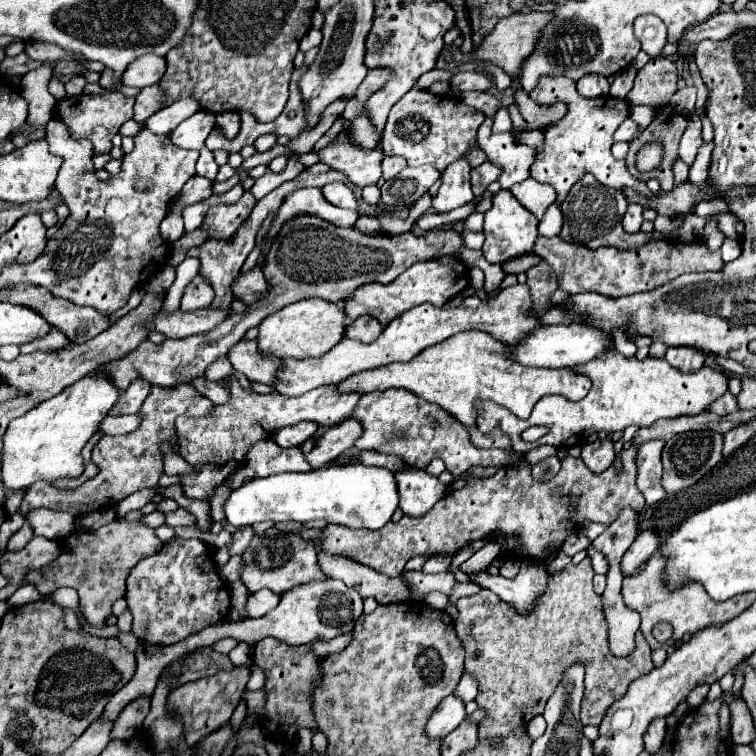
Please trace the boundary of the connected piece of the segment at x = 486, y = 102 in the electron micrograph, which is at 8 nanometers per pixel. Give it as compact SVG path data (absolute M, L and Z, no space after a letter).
M463 92L461 99L466 105L481 111L486 117L494 117L500 109L500 101L488 92Z

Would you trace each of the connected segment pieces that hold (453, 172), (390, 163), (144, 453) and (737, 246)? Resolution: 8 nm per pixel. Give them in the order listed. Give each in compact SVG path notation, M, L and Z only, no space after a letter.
M457 161L455 165L447 167L447 171L441 175L443 183L433 197L433 209L437 213L449 213L451 209L461 207L475 197L471 191L469 171L471 167L467 167L467 161Z
M385 157L383 159L383 179L393 179L395 175L399 175L399 171L405 167L405 159L403 157Z
M153 385L151 393L147 395L147 401L143 403L143 409L139 409L139 413L137 413L141 417L141 425L127 435L101 437L99 443L93 447L91 460L101 469L95 479L91 479L71 491L55 489L51 483L39 481L25 491L21 509L19 509L21 515L25 515L37 507L47 507L53 511L67 511L75 517L75 515L106 508L107 501L113 504L118 503L139 489L153 489L159 481L159 475L163 473L163 453L161 453L159 445L163 441L173 441L173 445L177 449L175 417L179 417L183 413L187 413L189 417L207 415L211 409L213 409L213 403L207 397L199 395L191 385L175 385L175 387Z
M725 239L723 245L721 245L721 253L723 253L723 261L729 263L729 261L733 261L733 259L737 259L741 255L741 243Z

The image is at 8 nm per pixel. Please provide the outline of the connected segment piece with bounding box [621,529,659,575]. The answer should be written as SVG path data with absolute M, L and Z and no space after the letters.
M645 529L639 533L639 537L633 541L633 545L627 549L625 557L623 557L623 575L631 575L635 573L635 569L639 565L643 565L643 561L647 561L655 549L659 547L659 535L655 533L655 529Z

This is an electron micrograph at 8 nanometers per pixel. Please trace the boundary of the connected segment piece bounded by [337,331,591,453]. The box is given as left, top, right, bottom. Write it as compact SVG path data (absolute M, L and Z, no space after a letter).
M459 333L455 337L449 337L447 341L439 345L431 345L429 349L423 349L417 357L413 357L407 363L391 363L387 367L379 367L375 371L363 371L357 373L337 385L339 393L371 393L371 391L385 391L385 389L407 389L415 393L417 397L437 403L445 411L457 417L471 432L470 440L478 448L499 448L508 453L513 453L510 440L505 434L492 434L484 436L478 434L475 424L475 399L489 399L489 401L501 401L503 393L503 407L507 407L512 413L521 419L527 419L532 412L535 403L549 393L561 393L567 399L583 399L587 391L591 389L591 381L583 375L575 375L571 369L527 369L523 365L515 365L515 361L507 361L503 357L503 345L501 341L495 341L493 337L487 337L487 333Z

